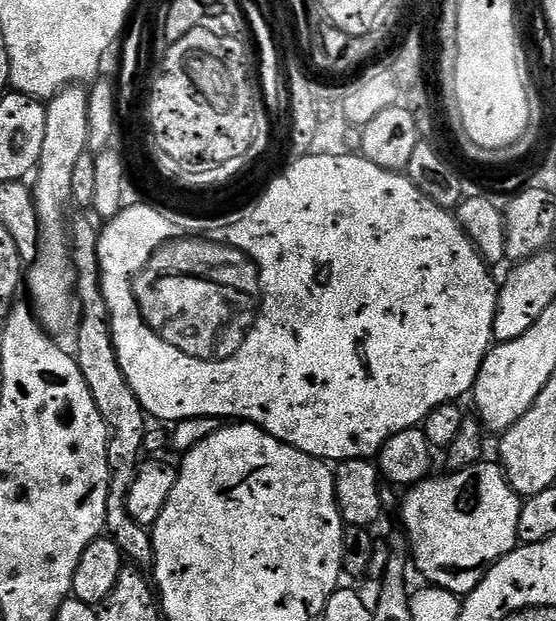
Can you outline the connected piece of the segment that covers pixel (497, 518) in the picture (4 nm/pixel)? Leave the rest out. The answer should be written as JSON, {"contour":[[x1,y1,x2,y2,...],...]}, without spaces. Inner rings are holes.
{"contour":[[484,459,472,469,448,472,447,477,432,475,418,485,410,486,401,501,403,529,411,542,410,560,419,568,424,582,434,588,444,589,456,595,472,593,481,579,505,555,512,553,520,544,517,535,517,519,521,519,521,498,509,487,503,466,494,460]]}

